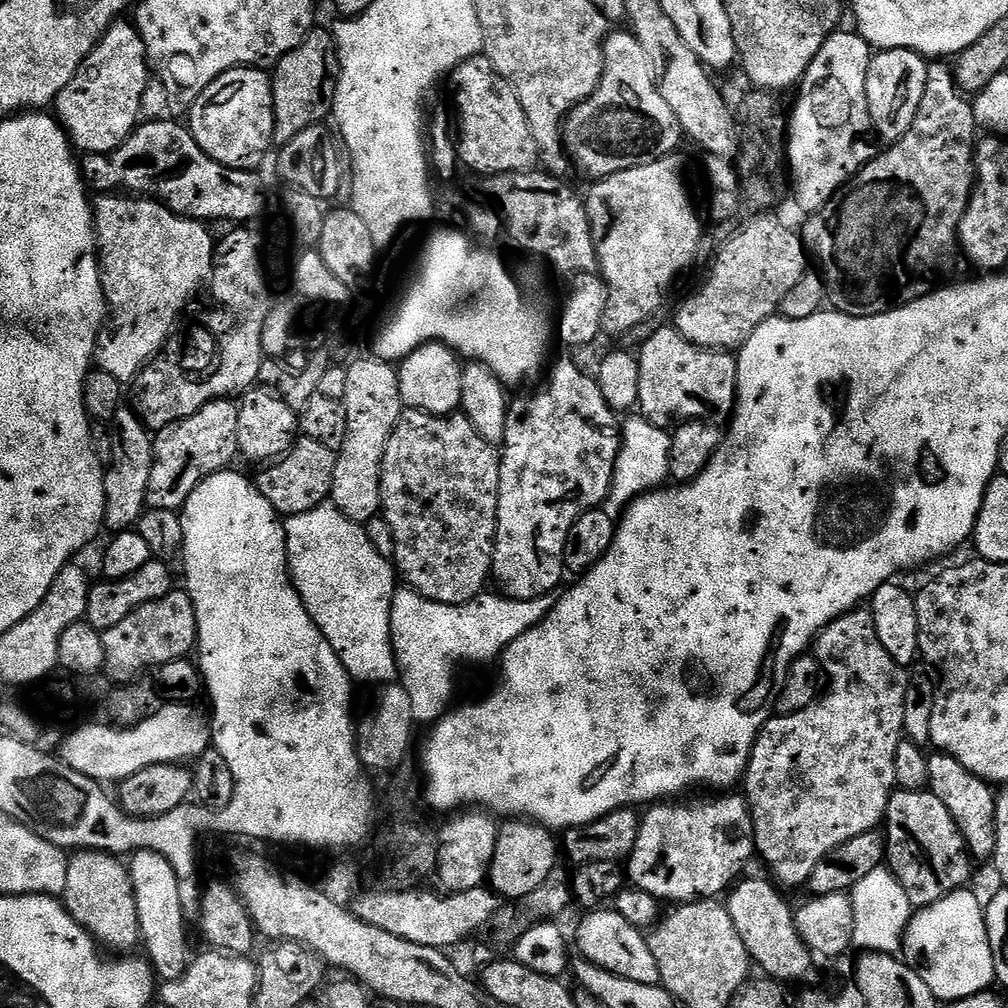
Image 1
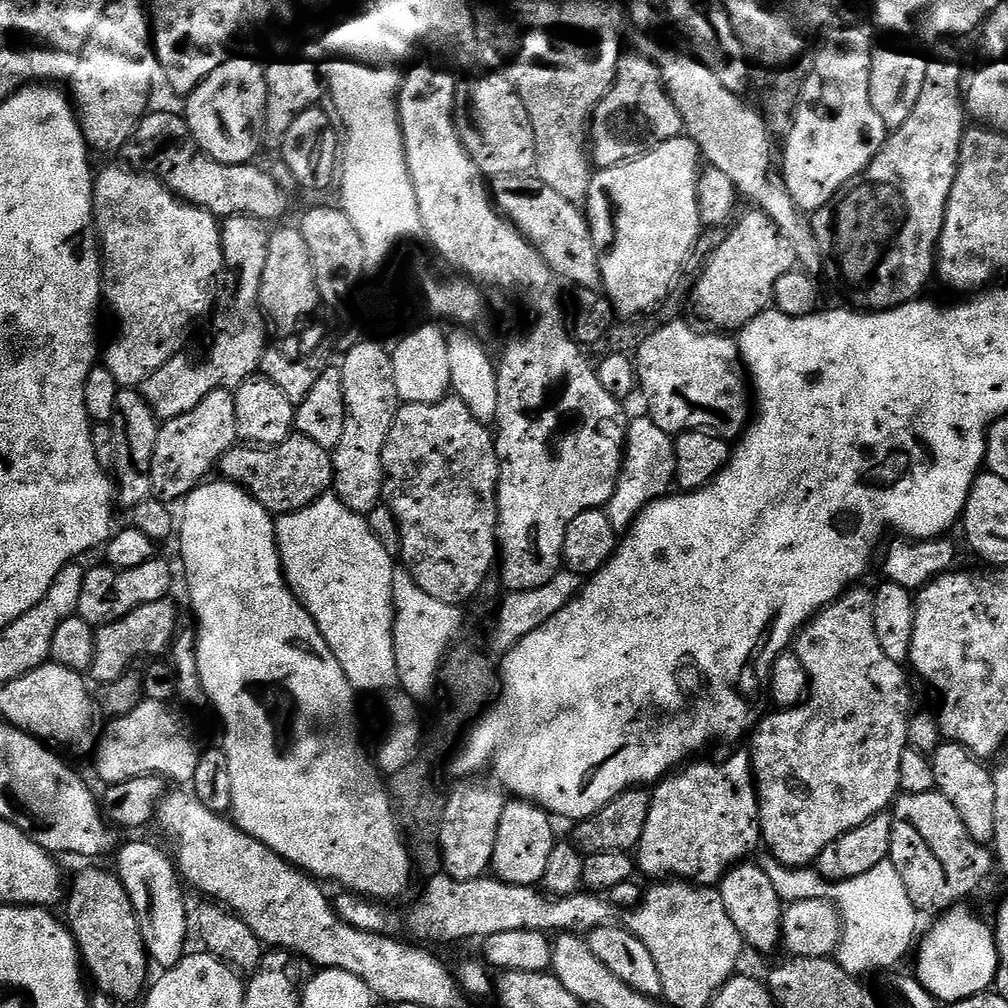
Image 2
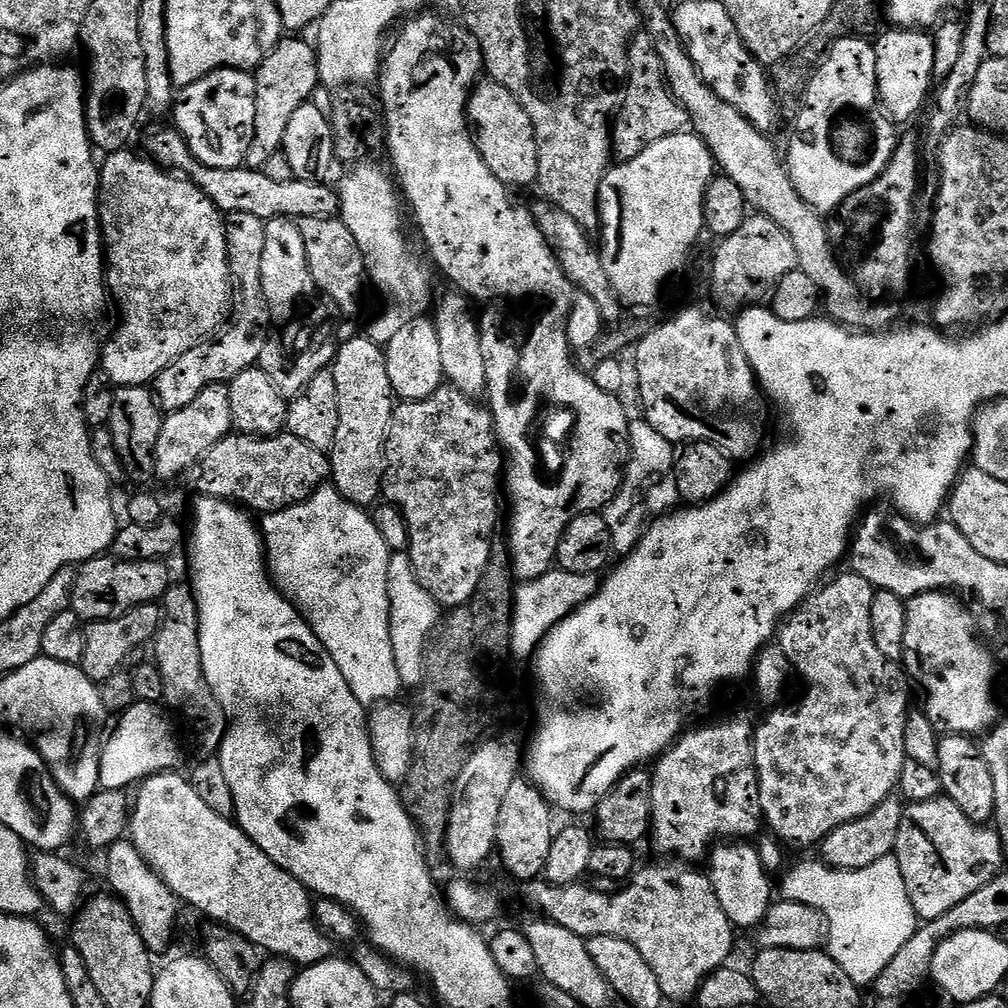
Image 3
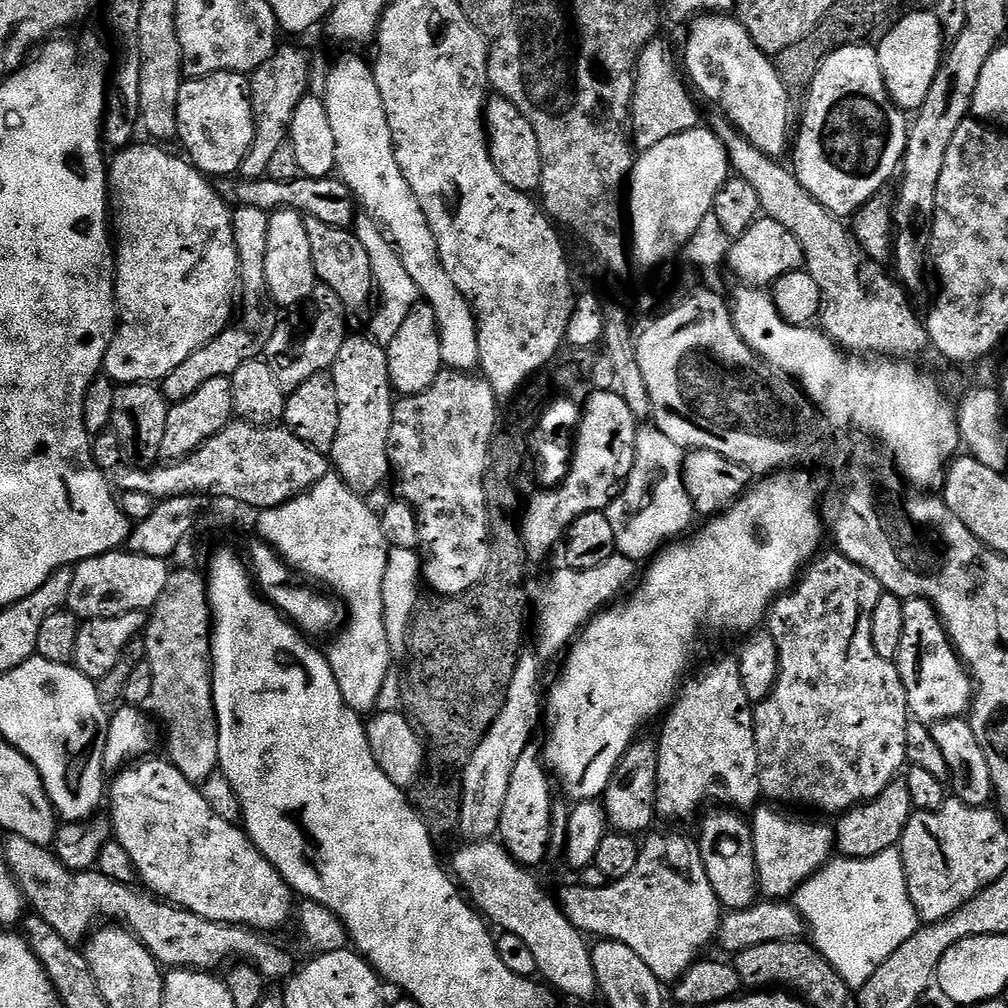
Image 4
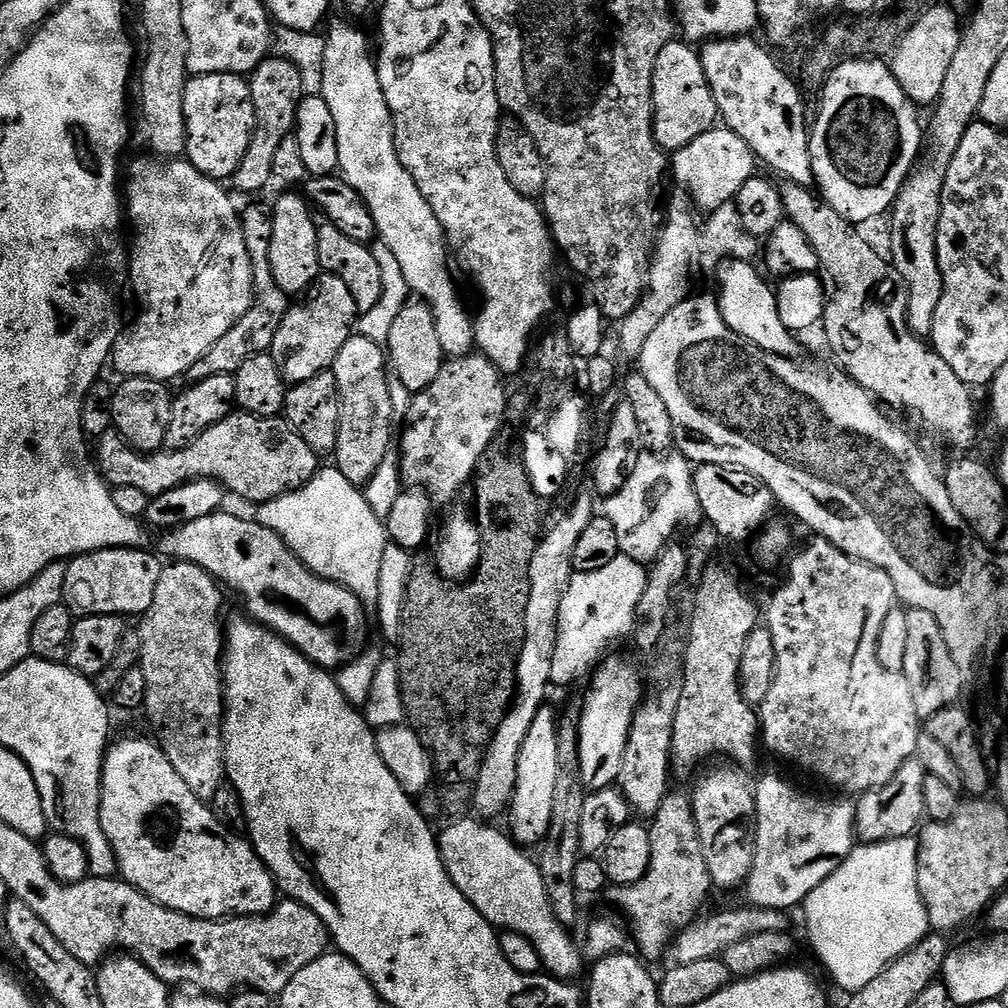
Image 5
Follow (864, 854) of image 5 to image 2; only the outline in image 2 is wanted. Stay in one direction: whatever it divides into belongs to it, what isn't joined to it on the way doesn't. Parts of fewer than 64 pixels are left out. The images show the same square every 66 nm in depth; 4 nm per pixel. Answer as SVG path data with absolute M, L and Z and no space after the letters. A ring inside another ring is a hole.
M771 854L759 857L758 863L762 870L766 870L766 878L770 878L774 890L778 890L780 901L830 898L836 905L844 929L834 959L852 976L864 978L867 972L876 972L879 968L892 968L908 951L913 951L914 941L917 939L918 913L910 902L910 894L906 894L906 886L902 886L902 878L898 878L898 870L891 862L874 866L874 870L858 874L858 878L838 880L835 883L825 880L815 867L792 867L780 863Z

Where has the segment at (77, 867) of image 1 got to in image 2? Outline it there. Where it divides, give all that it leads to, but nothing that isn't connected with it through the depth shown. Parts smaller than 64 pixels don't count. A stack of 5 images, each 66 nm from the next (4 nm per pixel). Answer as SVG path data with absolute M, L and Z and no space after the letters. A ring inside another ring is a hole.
M88 868L70 886L64 907L65 921L80 949L85 969L90 970L103 995L123 1002L139 1001L148 981L149 955L139 928L139 920L125 886L113 871Z

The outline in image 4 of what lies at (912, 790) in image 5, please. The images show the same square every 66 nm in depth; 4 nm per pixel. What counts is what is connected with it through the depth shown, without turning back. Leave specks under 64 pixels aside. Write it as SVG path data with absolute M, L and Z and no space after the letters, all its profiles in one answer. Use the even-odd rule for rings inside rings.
M907 779L893 780L890 786L886 786L886 790L882 790L882 794L878 794L878 798L850 809L837 819L840 821L834 824L835 851L841 857L861 860L862 858L874 858L874 854L882 854L882 850L896 848L913 811Z

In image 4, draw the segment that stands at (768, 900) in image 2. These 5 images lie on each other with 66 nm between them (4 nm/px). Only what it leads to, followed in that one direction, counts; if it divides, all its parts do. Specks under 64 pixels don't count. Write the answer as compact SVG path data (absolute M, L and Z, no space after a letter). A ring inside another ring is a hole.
M724 806L721 812L712 812L700 824L700 857L706 866L706 878L714 886L714 894L725 909L749 908L758 900L758 881L756 879L756 851L752 837L752 825L743 820L739 811Z

